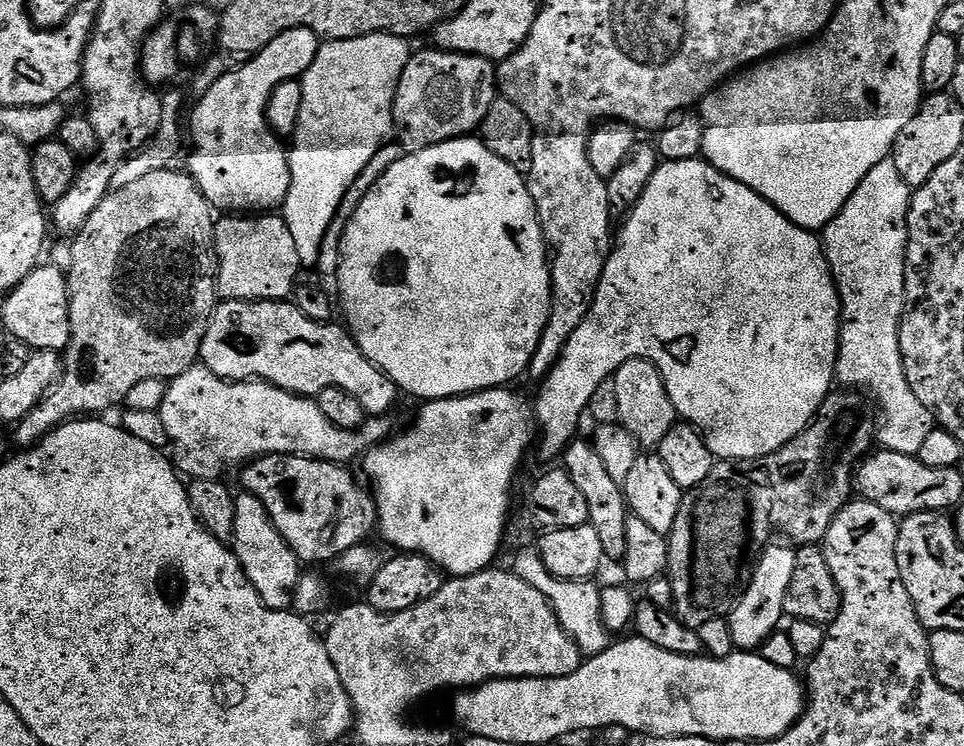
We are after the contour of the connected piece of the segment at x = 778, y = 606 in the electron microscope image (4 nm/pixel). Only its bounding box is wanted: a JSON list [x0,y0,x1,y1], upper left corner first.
[726,542,797,650]

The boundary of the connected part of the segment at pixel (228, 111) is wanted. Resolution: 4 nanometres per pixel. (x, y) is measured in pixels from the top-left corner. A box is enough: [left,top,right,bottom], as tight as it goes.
[186,28,321,214]

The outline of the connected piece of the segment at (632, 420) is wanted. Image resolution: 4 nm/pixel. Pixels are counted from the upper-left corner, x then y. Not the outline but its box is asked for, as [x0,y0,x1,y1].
[610,360,678,450]

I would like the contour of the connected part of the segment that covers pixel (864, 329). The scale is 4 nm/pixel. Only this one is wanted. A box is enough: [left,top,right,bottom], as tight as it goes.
[822,158,934,457]

